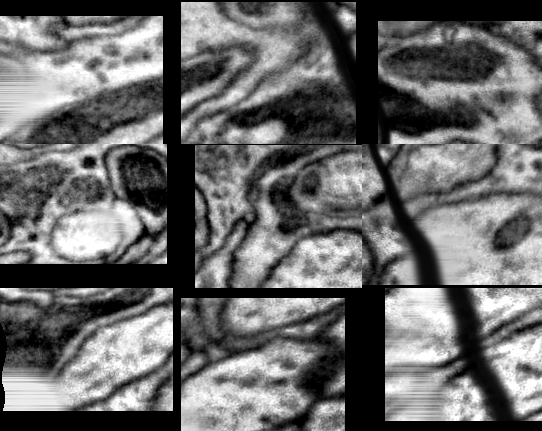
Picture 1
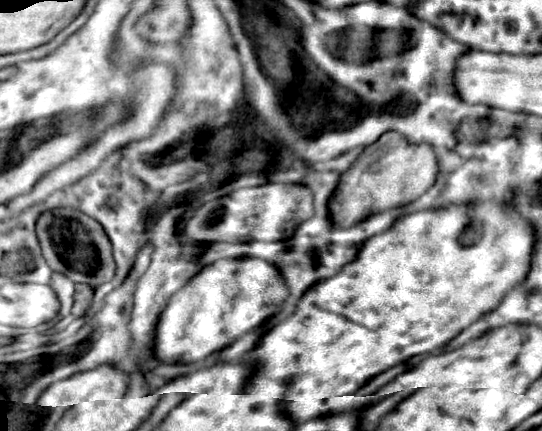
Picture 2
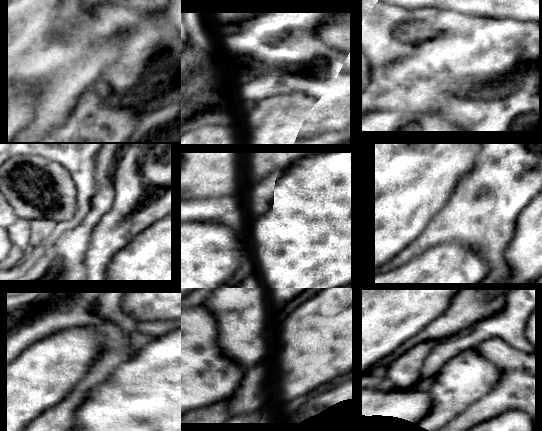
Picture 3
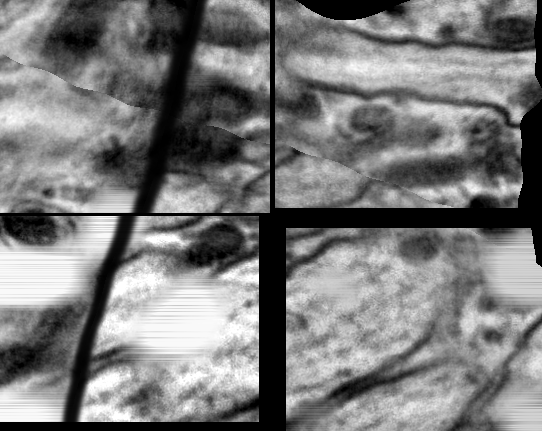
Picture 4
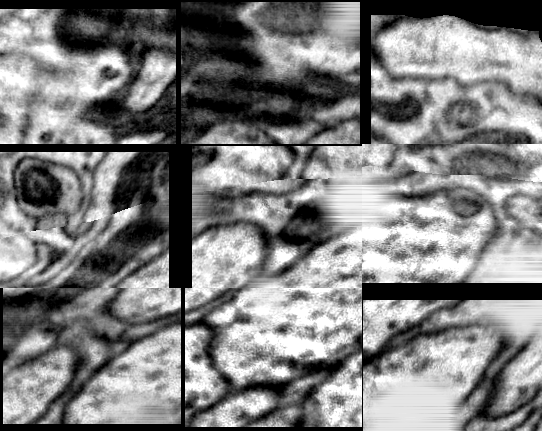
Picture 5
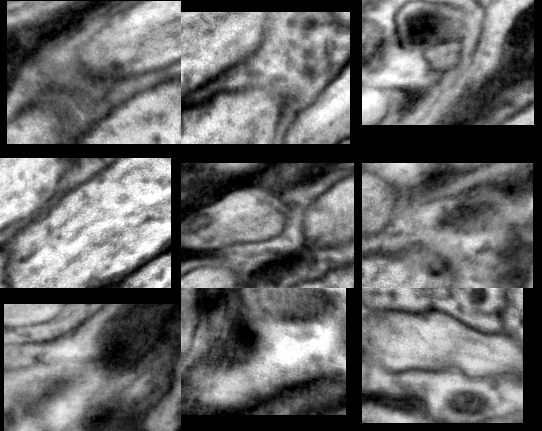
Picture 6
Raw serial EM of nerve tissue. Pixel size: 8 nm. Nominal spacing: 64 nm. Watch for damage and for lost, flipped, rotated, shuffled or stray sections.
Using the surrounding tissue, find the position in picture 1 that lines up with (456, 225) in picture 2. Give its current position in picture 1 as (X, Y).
(491, 223)

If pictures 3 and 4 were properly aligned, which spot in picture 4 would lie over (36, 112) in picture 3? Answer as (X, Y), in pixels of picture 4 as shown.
(42, 160)

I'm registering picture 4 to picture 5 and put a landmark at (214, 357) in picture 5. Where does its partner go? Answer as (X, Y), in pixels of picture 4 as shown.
(137, 403)

